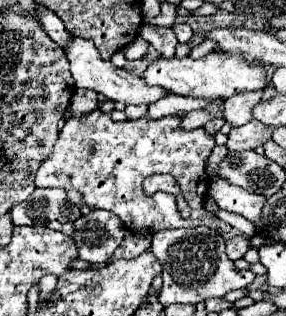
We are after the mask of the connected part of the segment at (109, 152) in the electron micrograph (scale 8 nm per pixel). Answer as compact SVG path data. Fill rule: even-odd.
M99 109L83 119L67 119L49 159L41 163L35 173L37 187L77 189L91 209L113 211L129 231L159 231L175 227L205 225L217 231L231 231L231 225L217 219L203 207L207 193L207 159L215 147L213 135L203 127L195 131L181 131L179 117L161 117L157 121L141 117L137 121L113 121ZM151 173L169 173L177 179L185 201L191 207L189 217L181 217L179 209L167 209L167 197L149 197L143 191L143 181Z

